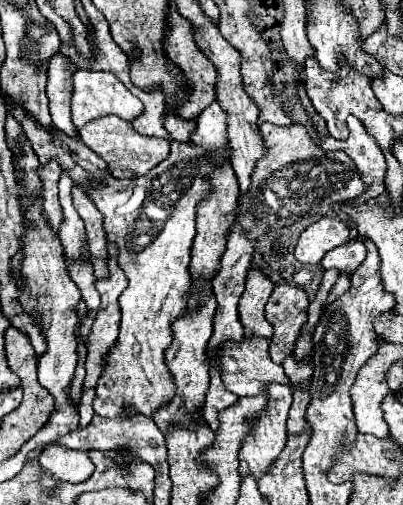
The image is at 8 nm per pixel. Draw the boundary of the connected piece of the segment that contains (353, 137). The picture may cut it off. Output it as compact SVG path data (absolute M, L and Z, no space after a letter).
M355 115L347 117L347 127L349 127L349 137L347 139L333 139L327 137L319 143L323 149L343 149L357 165L359 173L363 173L365 183L369 183L367 193L359 195L353 203L365 203L367 199L379 197L385 191L385 173L387 173L387 163L381 147L375 143L373 135L367 133L363 123L355 119Z

